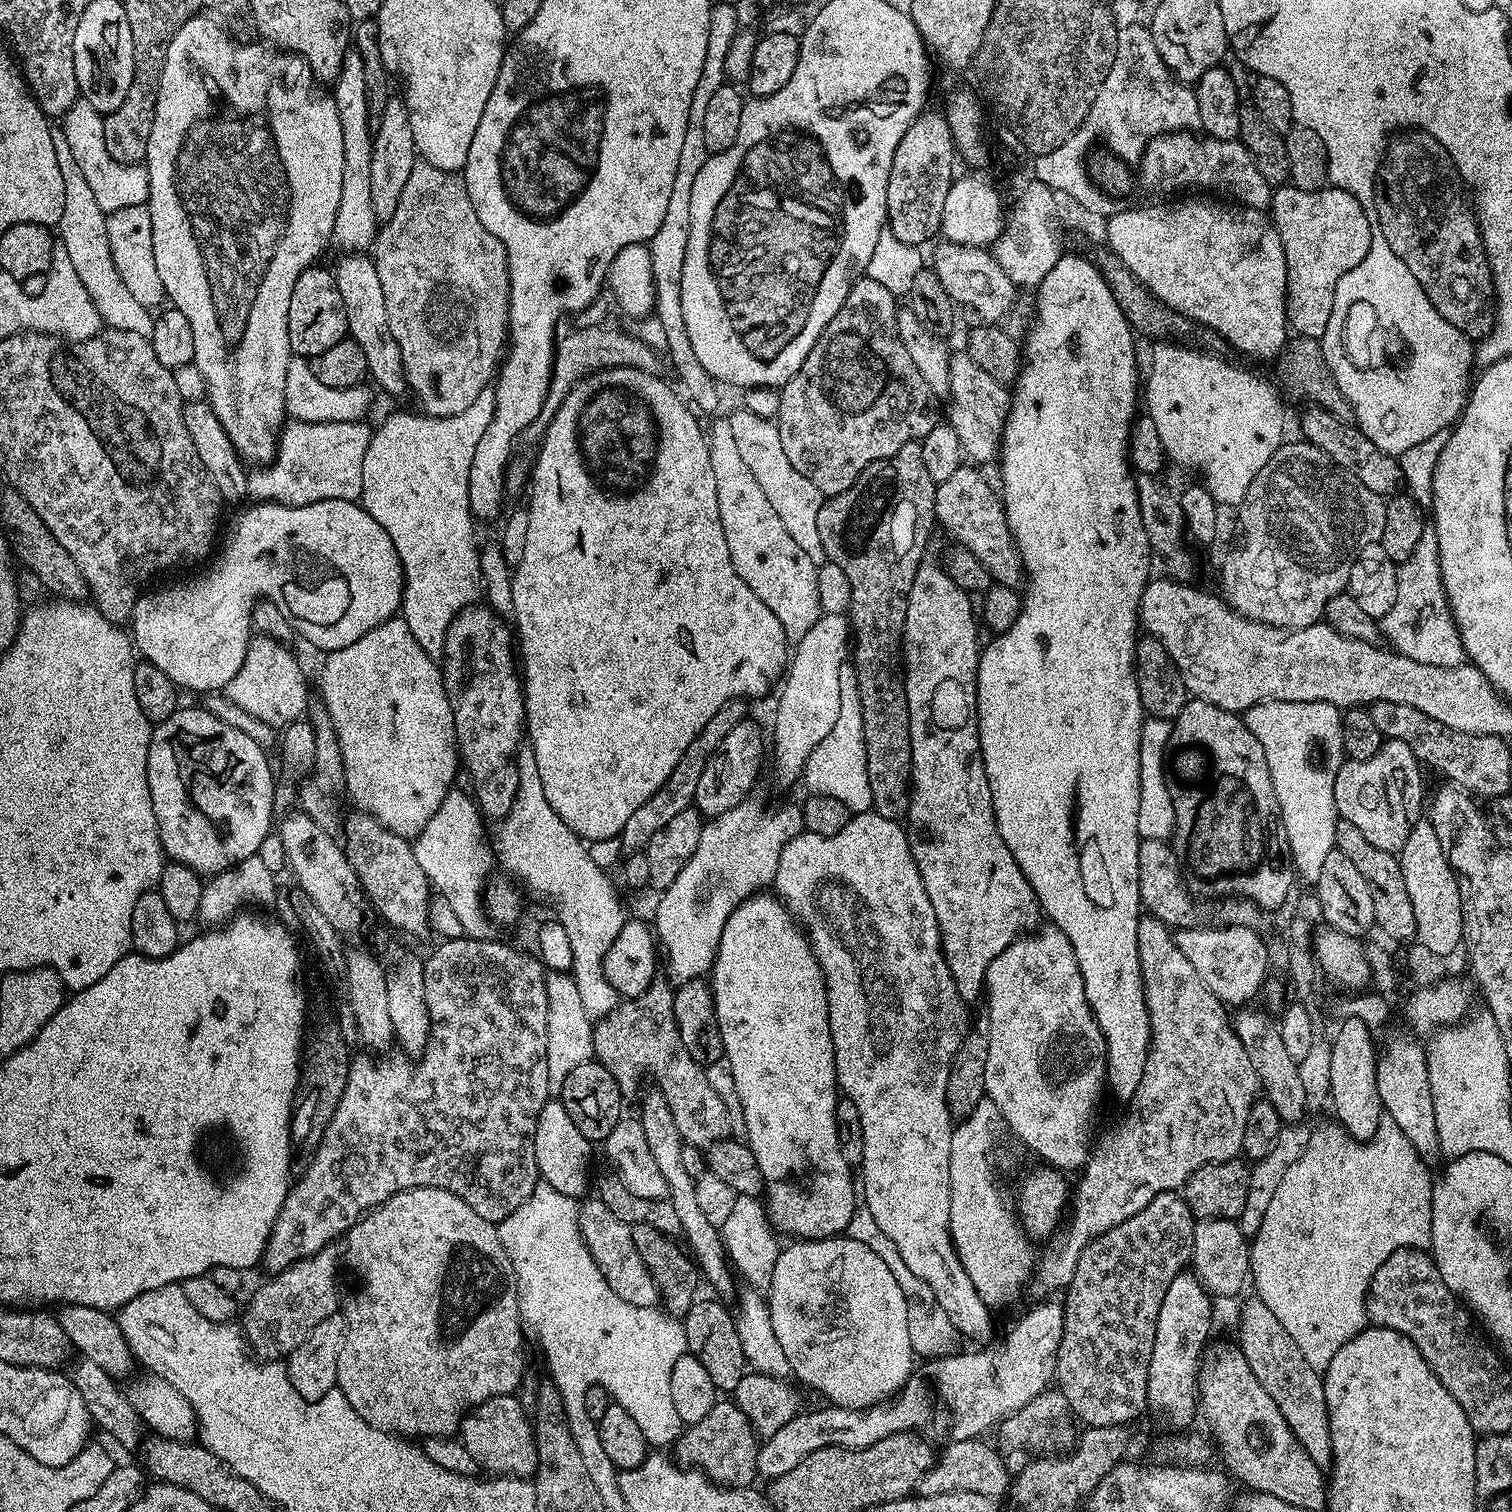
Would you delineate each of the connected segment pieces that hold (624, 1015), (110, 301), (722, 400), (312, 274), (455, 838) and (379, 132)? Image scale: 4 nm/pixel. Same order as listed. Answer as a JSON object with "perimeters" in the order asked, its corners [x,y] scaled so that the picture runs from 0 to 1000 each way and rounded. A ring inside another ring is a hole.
{"perimeters":[[[[433,649],[422,660],[408,663],[407,667],[401,673],[399,677],[392,679],[392,694],[394,700],[398,705],[401,705],[403,710],[406,710],[406,716],[409,716],[410,722],[413,726],[419,724],[421,719],[425,716],[426,712],[429,712],[434,716],[432,718],[440,726],[446,737],[446,745],[448,745],[448,750],[452,753],[452,756],[468,761],[476,754],[482,753],[484,745],[478,726],[475,726],[472,718],[470,718],[466,704],[458,700],[456,694],[454,694],[451,689],[451,684],[448,681],[448,676],[446,672],[445,655],[445,651],[441,649],[437,649],[437,651]]],[[[42,86],[35,87],[34,94],[36,102],[38,102],[38,112],[41,112],[41,120],[44,126],[44,136],[41,136],[41,144],[38,149],[38,161],[44,163],[44,168],[46,168],[49,179],[52,181],[54,189],[57,189],[57,194],[60,194],[60,200],[62,200],[62,205],[65,205],[67,212],[75,218],[86,218],[86,221],[99,223],[102,218],[101,207],[86,194],[86,191],[78,182],[75,171],[73,171],[73,159],[70,157],[71,142],[65,136],[54,113],[47,104],[46,96],[44,94]]],[[[458,75],[455,79],[454,91],[451,91],[451,99],[448,101],[448,115],[446,115],[446,123],[443,126],[440,142],[438,144],[438,149],[435,149],[435,155],[433,155],[433,157],[429,159],[428,164],[434,192],[433,208],[435,213],[438,213],[440,220],[440,237],[444,239],[444,243],[450,251],[449,256],[454,260],[454,264],[464,273],[466,272],[468,276],[481,276],[491,269],[490,257],[483,253],[472,250],[464,242],[464,239],[462,239],[459,229],[456,226],[456,221],[454,221],[454,210],[451,210],[451,176],[454,174],[454,160],[456,160],[456,125],[459,123],[462,112],[467,110],[469,103],[464,87],[464,78],[462,75]]],[[[212,176],[204,177],[200,181],[197,181],[197,187],[194,187],[194,192],[192,194],[192,208],[190,208],[190,220],[192,221],[192,229],[194,233],[202,237],[206,237],[224,229],[230,222],[230,211],[229,210],[229,202],[226,202],[226,194],[224,194],[224,187],[219,179],[217,180]]],[[[298,522],[295,525],[295,528],[292,528],[292,533],[290,533],[287,541],[284,541],[284,544],[282,544],[282,546],[275,552],[275,555],[272,556],[272,564],[274,567],[276,567],[276,573],[279,573],[279,578],[283,579],[284,585],[288,589],[288,587],[291,589],[289,591],[293,595],[298,597],[298,600],[300,601],[303,610],[306,610],[307,618],[313,622],[319,622],[323,618],[323,611],[324,612],[321,603],[321,593],[319,591],[321,587],[320,579],[324,579],[325,574],[327,575],[325,559],[323,551],[322,550],[320,551],[321,542],[318,538],[317,532],[309,523],[308,523],[308,524],[302,523]]],[[[257,63],[255,73],[248,80],[246,91],[246,104],[245,104],[245,134],[247,134],[247,142],[249,146],[253,147],[261,144],[261,139],[263,137],[263,131],[266,131],[266,126],[271,118],[271,112],[274,112],[276,104],[274,97],[274,89],[271,89],[271,75],[264,63]]]]}

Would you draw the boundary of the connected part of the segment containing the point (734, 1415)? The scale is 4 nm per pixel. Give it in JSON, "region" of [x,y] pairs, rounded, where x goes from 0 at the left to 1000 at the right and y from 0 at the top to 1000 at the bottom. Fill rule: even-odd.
{"region":[[[476,925],[466,938],[454,942],[450,946],[446,956],[447,960],[446,963],[450,969],[465,974],[469,979],[472,979],[478,984],[493,984],[498,981],[497,978],[501,978],[500,968],[503,956],[503,953],[498,947],[497,942],[493,938],[493,935],[491,935],[491,933],[483,925]]]}

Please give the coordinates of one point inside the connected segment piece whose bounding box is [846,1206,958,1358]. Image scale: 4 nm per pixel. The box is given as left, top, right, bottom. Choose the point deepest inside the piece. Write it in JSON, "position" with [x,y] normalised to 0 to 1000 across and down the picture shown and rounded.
{"position":[616,883]}

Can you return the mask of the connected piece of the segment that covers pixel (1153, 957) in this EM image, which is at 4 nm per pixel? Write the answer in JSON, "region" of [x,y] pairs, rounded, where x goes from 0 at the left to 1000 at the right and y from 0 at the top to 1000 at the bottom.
{"region":[[[761,604],[755,605],[754,612],[753,612],[753,634],[754,634],[754,641],[755,642],[755,647],[757,647],[757,659],[758,660],[758,668],[761,673],[761,679],[762,679],[762,688],[758,694],[759,702],[757,706],[755,710],[755,716],[753,716],[753,721],[750,721],[747,729],[745,731],[746,736],[743,738],[743,741],[736,747],[735,751],[733,751],[728,757],[728,760],[722,763],[721,767],[717,771],[714,776],[714,781],[710,783],[710,788],[708,791],[708,806],[706,808],[705,812],[703,813],[702,817],[700,818],[701,823],[699,824],[698,828],[687,829],[687,833],[685,834],[684,849],[688,854],[693,854],[690,856],[698,856],[698,854],[706,853],[706,849],[710,845],[710,840],[713,837],[713,832],[720,823],[724,820],[731,813],[734,813],[737,811],[739,811],[742,808],[745,808],[745,806],[747,806],[750,803],[753,803],[753,800],[755,800],[767,788],[778,788],[782,786],[783,782],[787,779],[787,776],[790,776],[790,774],[792,774],[798,770],[805,770],[806,769],[811,769],[812,767],[817,767],[821,764],[820,759],[821,758],[821,750],[824,747],[824,739],[827,737],[828,731],[832,727],[832,723],[834,722],[833,714],[829,708],[829,705],[827,705],[827,700],[824,700],[824,694],[821,692],[821,689],[819,687],[817,679],[813,677],[813,669],[809,662],[806,661],[800,654],[796,651],[795,647],[792,647],[792,642],[790,642],[790,639],[787,638],[784,631],[782,631],[782,628],[779,628],[776,621],[776,614],[768,608],[765,608]]]}

